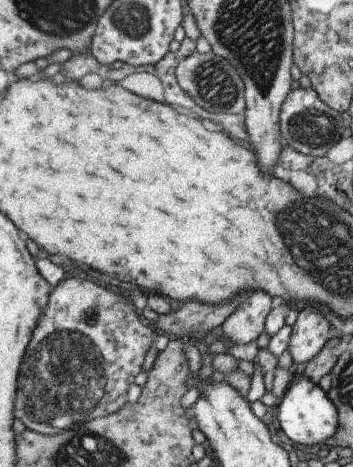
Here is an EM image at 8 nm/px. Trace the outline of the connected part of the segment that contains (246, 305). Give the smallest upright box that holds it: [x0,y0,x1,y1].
[222,290,274,344]

